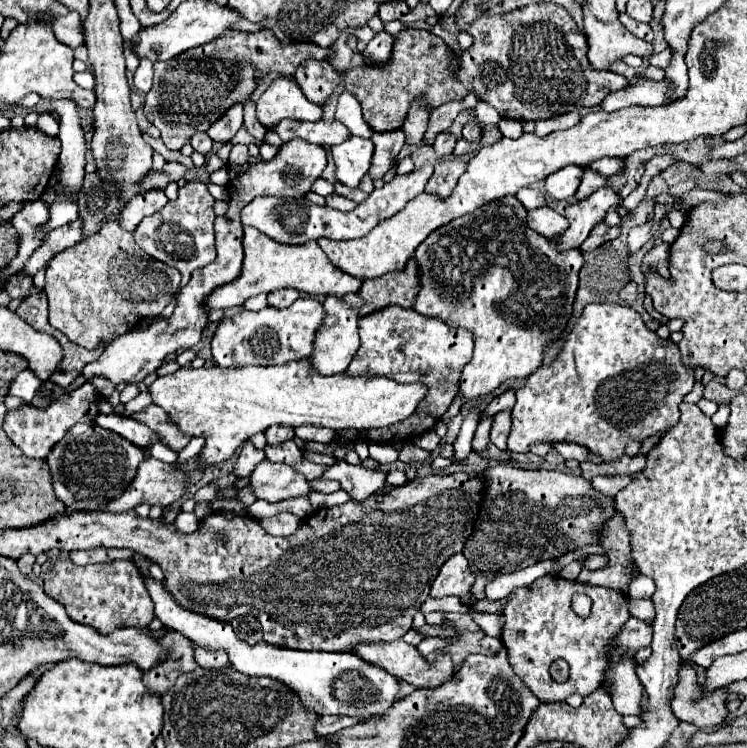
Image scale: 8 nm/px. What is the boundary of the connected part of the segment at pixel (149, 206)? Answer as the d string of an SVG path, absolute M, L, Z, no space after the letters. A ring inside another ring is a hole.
M151 188L151 190L145 190L143 194L137 194L137 198L133 198L133 202L125 208L125 214L123 214L125 230L133 232L145 216L159 212L167 202L169 198L161 188Z

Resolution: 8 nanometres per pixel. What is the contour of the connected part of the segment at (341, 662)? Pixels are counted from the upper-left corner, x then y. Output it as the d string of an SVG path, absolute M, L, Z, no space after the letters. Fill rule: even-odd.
M145 574L143 580L155 604L155 616L163 622L163 626L185 634L193 644L207 648L211 652L225 650L231 666L237 672L243 672L247 676L267 676L279 680L281 684L285 684L295 692L303 708L313 710L317 716L325 716L325 714L351 716L357 722L367 722L375 716L383 716L397 702L397 694L403 682L377 664L371 664L349 652L303 652L303 650L273 646L263 640L251 646L235 634L229 622L177 606L173 594L169 594L169 590L161 580L155 580L153 576L145 576Z

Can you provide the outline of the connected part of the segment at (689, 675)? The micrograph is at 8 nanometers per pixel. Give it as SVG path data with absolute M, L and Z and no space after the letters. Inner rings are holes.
M681 662L679 680L673 690L671 710L683 722L689 722L689 724L695 724L701 728L715 728L727 716L725 700L727 700L731 688L727 686L725 692L711 690L711 692L703 694L701 698L697 698L699 690L701 690L701 684L697 682L695 668ZM693 698L697 698L697 700L693 700Z

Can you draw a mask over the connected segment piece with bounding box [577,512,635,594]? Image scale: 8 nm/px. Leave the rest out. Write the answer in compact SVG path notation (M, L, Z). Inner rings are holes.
M613 512L613 516L609 516L601 528L597 528L595 536L599 538L599 546L605 550L609 564L593 572L581 570L577 582L629 594L629 584L635 576L635 560L631 556L631 532L627 530L623 514Z

